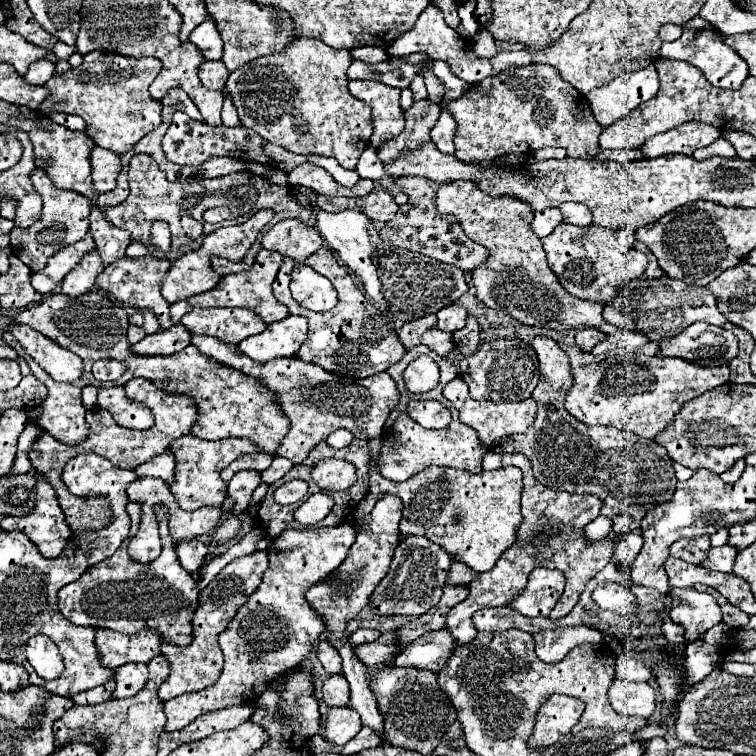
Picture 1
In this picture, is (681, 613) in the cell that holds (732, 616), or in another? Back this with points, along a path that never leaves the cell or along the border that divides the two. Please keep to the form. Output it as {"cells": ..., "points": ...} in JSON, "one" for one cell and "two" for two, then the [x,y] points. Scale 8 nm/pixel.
{"cells":"two","points":[[693,587],[697,592],[705,592],[714,597],[714,600],[716,600],[721,608],[723,623]]}

